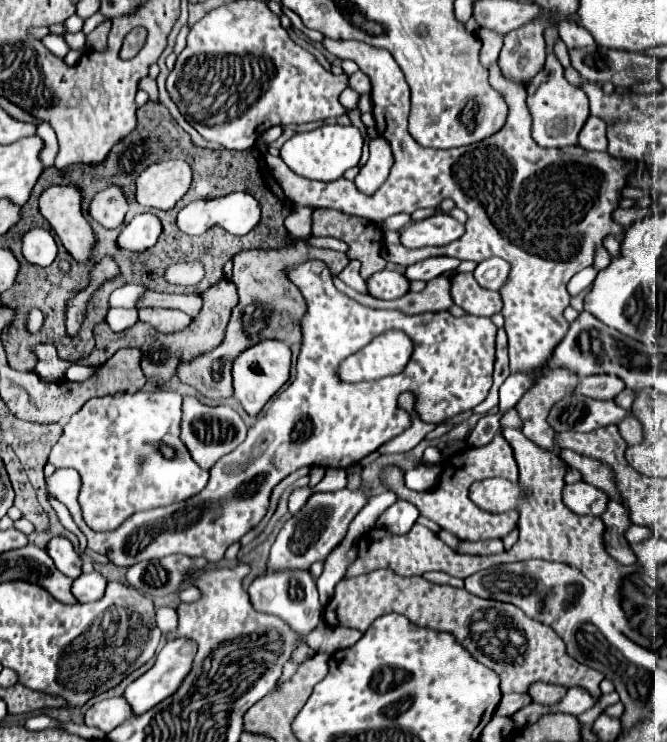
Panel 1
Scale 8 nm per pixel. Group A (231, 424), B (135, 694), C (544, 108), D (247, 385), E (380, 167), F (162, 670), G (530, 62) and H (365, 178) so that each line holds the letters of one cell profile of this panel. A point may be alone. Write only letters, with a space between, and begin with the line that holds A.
A
B F
C
D
E H
G

